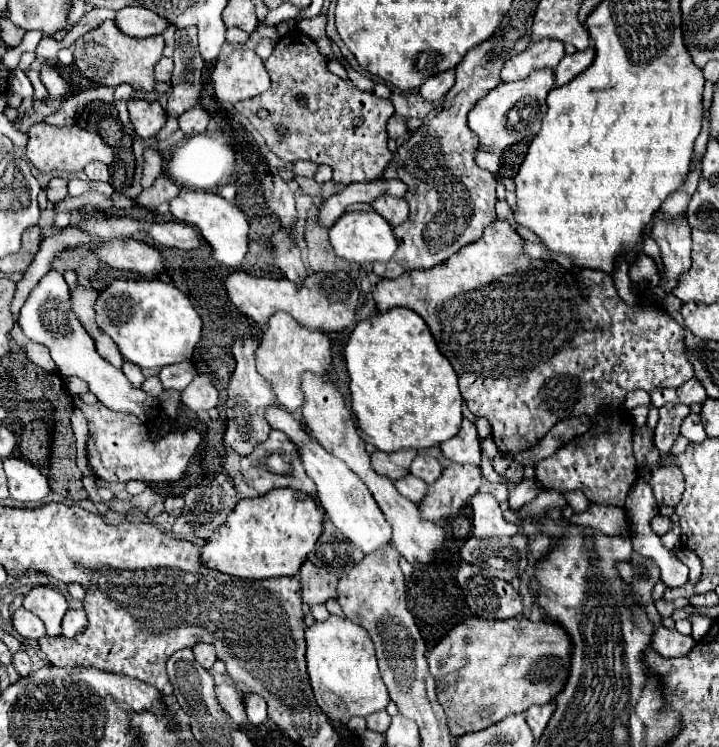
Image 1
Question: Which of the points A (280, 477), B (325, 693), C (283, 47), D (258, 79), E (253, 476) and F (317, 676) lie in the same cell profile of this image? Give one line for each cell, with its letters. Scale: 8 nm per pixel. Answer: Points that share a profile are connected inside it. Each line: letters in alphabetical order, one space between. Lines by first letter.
A E
B F
C
D

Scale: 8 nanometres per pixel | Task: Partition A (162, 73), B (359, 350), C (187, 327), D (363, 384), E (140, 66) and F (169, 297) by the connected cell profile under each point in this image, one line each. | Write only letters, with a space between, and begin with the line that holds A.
A
B D
C F
E

